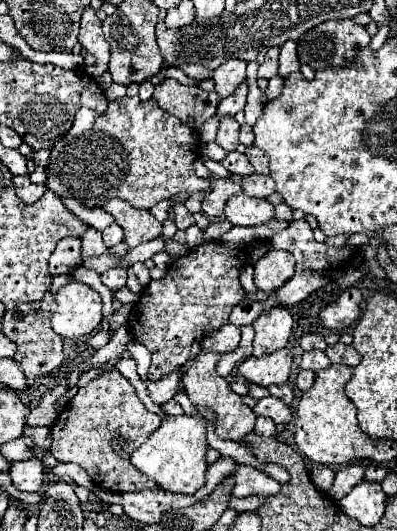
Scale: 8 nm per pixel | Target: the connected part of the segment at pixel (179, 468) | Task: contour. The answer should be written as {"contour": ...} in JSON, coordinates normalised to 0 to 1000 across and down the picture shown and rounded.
{"contour":[[[431,783],[406,795],[406,802],[355,836],[330,859],[330,874],[390,904],[411,923],[486,930],[516,911],[516,851],[521,851],[521,825],[516,825],[516,791],[511,783]]]}

